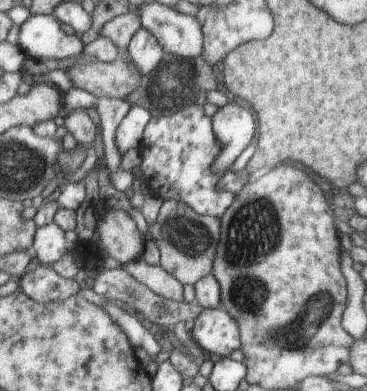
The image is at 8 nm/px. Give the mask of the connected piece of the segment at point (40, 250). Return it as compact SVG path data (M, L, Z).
M54 222L36 229L31 247L32 254L45 266L53 266L72 247L67 243L65 231Z

